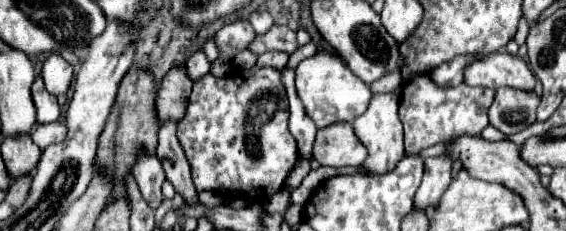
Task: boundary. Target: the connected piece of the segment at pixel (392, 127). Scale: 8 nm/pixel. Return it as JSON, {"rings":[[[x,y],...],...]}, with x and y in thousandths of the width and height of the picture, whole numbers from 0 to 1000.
{"rings":[[[661,411],[654,437],[654,463],[643,498],[636,498],[625,532],[625,567],[640,628],[650,645],[650,688],[636,714],[636,732],[647,758],[678,758],[700,723],[700,706],[717,671],[714,662],[714,576],[710,532],[703,515],[703,411]]]}

